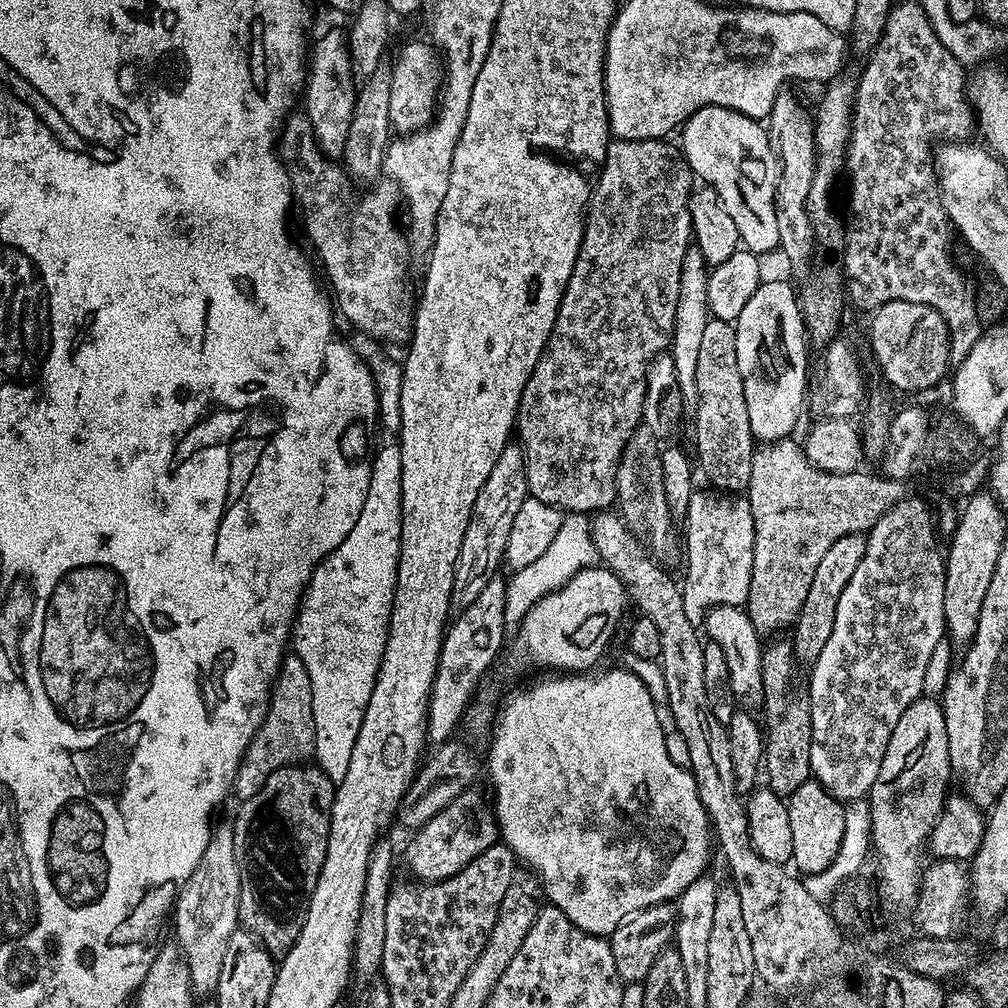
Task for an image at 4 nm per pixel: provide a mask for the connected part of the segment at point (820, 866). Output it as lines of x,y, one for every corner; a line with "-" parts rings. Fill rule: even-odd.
815,778
802,782
802,786
787,797
786,803
790,814
790,835
794,841
791,863
796,864
795,871
807,877
826,870
842,844
845,805
835,800

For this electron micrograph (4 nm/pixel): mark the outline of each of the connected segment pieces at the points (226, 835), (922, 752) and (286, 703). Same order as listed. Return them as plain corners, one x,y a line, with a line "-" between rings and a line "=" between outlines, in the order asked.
231,823
218,824
211,829
198,866
194,866
190,878
181,886
174,900
174,940
188,963
192,991
200,998
208,998
215,993
222,972
223,955
230,936
240,924
240,871
234,854
234,830
=
932,698
915,700
902,718
898,718
898,726
894,726
894,734
870,793
874,852
900,856
900,852
916,848
916,840
927,841
945,807
944,791
951,776
943,707
=
295,654
285,655
280,663
276,683
272,686
272,694
268,697
268,713
260,723
260,729
254,734
250,746
244,751
244,757
232,783
231,795
237,796
237,801
254,798
254,794
258,794
258,790
266,782
266,778
274,774
274,770
300,766
315,757
313,702
310,674
306,674
302,658

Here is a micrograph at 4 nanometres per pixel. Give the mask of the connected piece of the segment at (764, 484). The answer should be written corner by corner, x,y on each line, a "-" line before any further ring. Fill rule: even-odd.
792,438
777,440
761,447
764,449
761,452
759,449
753,455
746,491
750,510
756,508
756,516
753,518
753,574
746,611
750,622
764,638
783,633
780,632
783,628
788,630
795,625
802,610
802,602
806,602
810,582
814,582
814,574
826,550
830,550
838,538
867,533
878,522
878,518
895,506
902,496
901,485
894,479
879,480
876,476
867,476
864,470
850,473
823,472
808,461
803,447
794,441

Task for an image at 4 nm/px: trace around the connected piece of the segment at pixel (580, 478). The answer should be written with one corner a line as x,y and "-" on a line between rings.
661,138
658,140
618,140
613,139
608,146
608,153
604,159
604,167
600,169
598,173
598,179
595,181
592,189
592,195
590,197
590,203
586,208
586,219
584,221
584,237
580,243
580,249
578,250
578,258
574,262
574,270
570,274
570,278
566,282
566,290
562,294
562,302
560,303
560,309
556,315
556,321
554,326
550,330
548,335
548,341
546,346
542,350
542,354
538,358
538,362
534,366
534,370
530,374
530,378
526,382
526,386
522,390
520,395
520,407
516,409
516,422
514,425
515,431
520,432
518,437
519,443
524,450
524,461
526,462
526,482
528,483
528,494
534,498
538,498
538,502
546,502
550,506
563,510
568,514
595,514
601,510
608,510
616,504
616,472
620,468
620,459
624,457
624,450
627,448
630,438
635,434
637,428
641,427
644,420
644,399
647,398
647,380
648,369
653,365
656,357
667,353
669,351
672,342
672,333
675,330
675,311
678,308
678,296
679,296
679,278
682,274
683,258
690,251
690,245
693,243
692,239
692,209
690,207
690,201
694,191
694,177
690,165
682,155
681,149
674,143
667,144
667,139

